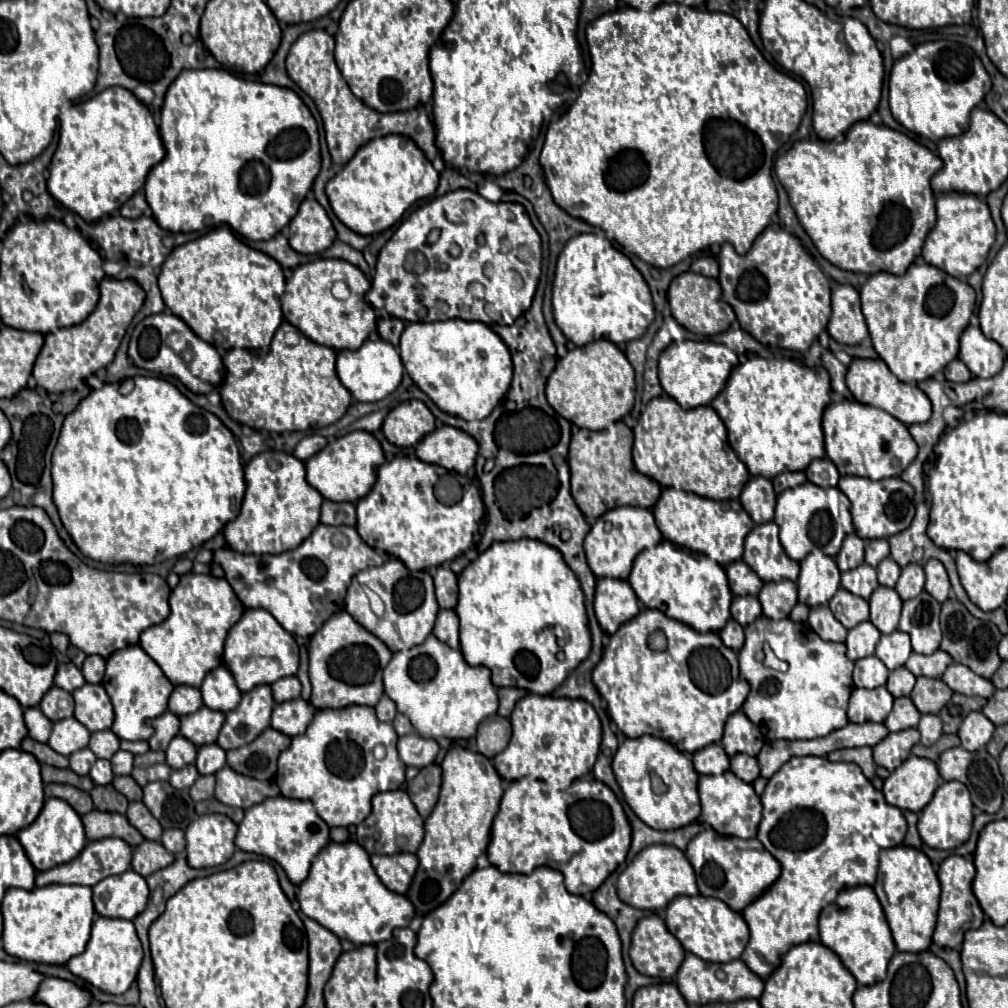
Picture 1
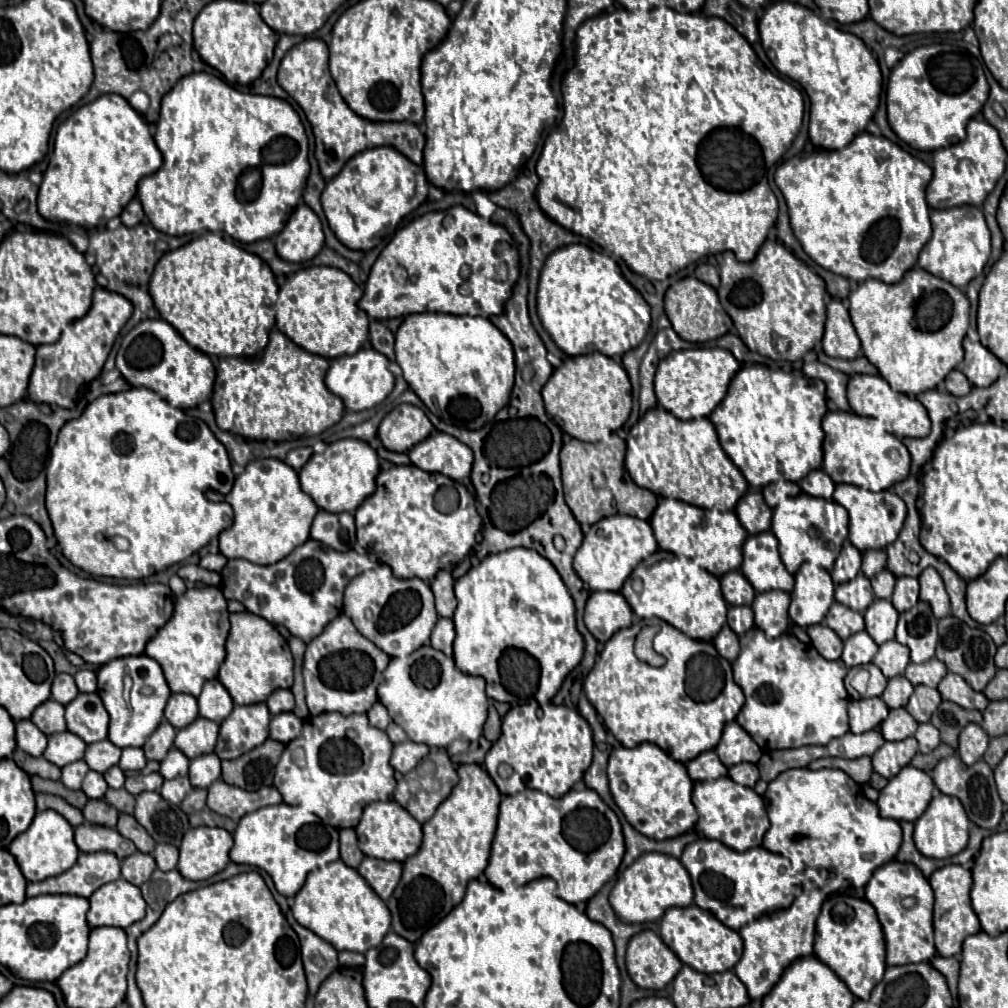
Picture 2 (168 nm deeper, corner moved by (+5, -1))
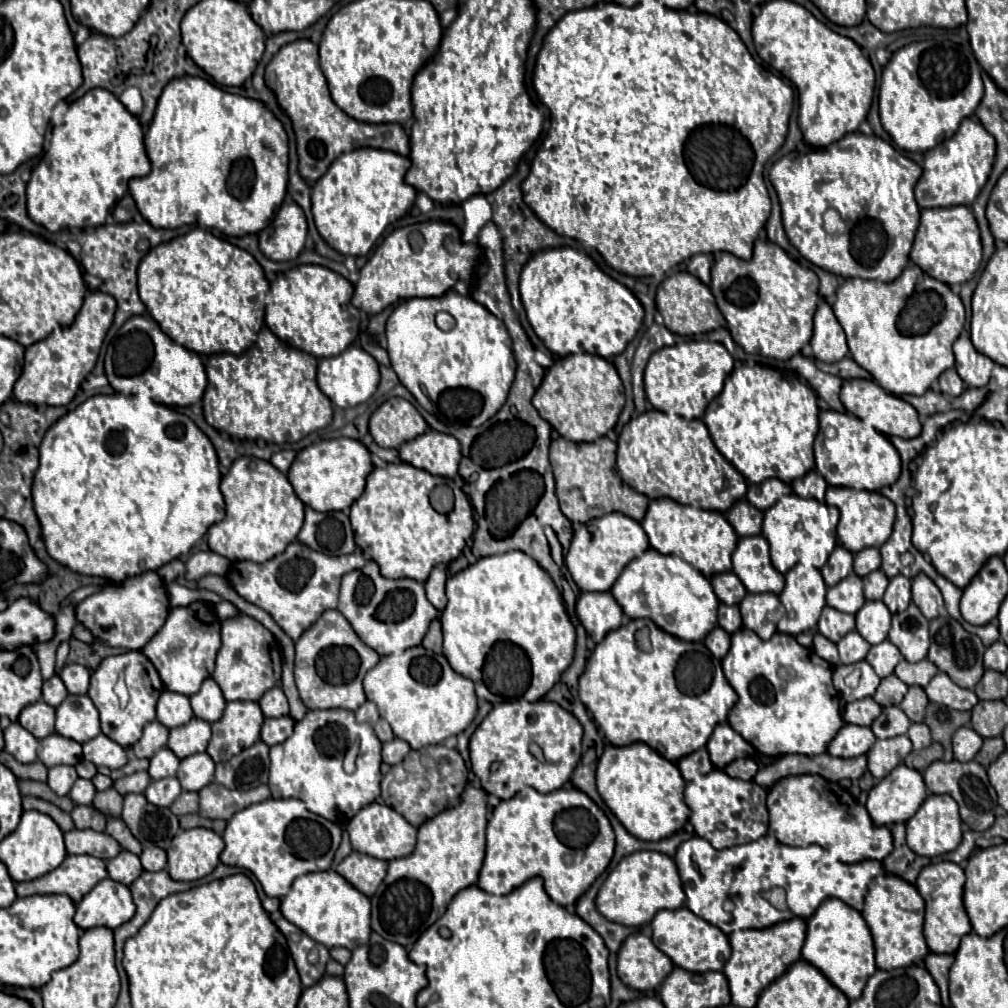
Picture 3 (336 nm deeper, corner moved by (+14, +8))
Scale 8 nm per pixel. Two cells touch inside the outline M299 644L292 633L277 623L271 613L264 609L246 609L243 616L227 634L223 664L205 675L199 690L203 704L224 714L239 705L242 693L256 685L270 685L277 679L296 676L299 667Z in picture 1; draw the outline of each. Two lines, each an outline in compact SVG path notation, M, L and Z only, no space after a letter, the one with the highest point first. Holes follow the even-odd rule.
M260 608L246 609L227 634L223 664L229 667L239 690L246 693L256 685L271 686L277 679L296 676L300 663L299 646L296 637L285 631L271 613Z
M225 664L211 669L198 688L203 697L203 704L224 714L235 709L242 698L242 691L237 687L229 667Z

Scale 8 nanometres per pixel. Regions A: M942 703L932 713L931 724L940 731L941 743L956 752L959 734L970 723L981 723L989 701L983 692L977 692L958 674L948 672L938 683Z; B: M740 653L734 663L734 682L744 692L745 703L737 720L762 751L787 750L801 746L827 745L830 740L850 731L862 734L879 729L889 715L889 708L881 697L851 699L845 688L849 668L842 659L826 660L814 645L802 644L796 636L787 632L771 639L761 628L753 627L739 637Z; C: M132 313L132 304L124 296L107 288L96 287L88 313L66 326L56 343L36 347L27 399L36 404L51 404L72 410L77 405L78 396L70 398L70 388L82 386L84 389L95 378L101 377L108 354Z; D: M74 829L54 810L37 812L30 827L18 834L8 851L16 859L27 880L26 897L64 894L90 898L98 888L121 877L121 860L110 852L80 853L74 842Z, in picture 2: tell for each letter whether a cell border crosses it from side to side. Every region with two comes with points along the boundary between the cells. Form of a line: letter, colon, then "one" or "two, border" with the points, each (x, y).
A: two, border (943, 701), (952, 701), (961, 707), (972, 710), (976, 709), (982, 713)
B: two, border (851, 699), (846, 707), (849, 730)
C: one
D: two, border (80, 853), (69, 868), (57, 875), (51, 875), (44, 879), (27, 883)

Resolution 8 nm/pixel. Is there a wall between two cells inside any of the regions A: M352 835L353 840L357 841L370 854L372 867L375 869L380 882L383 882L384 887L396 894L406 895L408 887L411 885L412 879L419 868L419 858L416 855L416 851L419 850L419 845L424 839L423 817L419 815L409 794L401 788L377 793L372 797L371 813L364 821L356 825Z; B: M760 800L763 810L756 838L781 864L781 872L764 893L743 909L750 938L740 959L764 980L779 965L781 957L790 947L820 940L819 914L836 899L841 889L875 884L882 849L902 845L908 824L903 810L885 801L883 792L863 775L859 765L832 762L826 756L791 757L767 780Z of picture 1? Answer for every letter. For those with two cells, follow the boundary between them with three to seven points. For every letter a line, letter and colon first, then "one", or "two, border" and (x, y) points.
A: two, border (415, 853), (404, 851), (392, 854), (370, 854)
B: one

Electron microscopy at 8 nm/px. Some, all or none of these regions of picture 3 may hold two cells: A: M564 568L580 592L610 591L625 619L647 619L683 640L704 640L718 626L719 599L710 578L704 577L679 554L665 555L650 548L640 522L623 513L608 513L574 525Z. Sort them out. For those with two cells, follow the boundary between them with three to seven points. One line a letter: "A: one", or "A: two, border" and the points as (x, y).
A: two, border (650, 548), (647, 548), (640, 555), (633, 558), (622, 569), (612, 583), (610, 590)

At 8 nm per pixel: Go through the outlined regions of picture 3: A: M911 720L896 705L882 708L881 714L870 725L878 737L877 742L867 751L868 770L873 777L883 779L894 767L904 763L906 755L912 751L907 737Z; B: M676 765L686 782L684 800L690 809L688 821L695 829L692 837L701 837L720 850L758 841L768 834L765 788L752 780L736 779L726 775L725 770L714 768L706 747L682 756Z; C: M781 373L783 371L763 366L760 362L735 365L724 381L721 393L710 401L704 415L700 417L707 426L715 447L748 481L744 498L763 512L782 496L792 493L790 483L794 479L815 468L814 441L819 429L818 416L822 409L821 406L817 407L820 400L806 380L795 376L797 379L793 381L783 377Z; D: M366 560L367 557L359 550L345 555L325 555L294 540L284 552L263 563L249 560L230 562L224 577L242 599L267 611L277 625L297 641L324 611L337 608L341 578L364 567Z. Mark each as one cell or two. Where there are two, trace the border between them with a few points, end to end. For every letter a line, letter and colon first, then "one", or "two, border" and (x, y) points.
A: two, border (906, 734), (897, 734), (878, 739)
B: two, border (714, 768), (708, 773), (696, 776), (686, 782)
C: two, border (789, 483), (781, 478), (769, 477), (760, 482), (748, 484)
D: one

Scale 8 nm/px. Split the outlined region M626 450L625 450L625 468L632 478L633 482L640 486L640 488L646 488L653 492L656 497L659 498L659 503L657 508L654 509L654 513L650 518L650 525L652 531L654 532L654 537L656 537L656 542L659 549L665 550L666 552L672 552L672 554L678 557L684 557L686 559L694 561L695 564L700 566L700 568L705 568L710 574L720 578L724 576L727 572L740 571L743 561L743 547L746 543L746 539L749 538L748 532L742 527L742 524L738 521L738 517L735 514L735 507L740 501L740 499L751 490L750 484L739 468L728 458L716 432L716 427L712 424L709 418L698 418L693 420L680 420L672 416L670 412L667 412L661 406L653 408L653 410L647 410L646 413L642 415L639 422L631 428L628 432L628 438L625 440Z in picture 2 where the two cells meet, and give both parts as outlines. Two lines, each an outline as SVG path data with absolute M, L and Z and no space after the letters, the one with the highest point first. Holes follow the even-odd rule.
M658 406L642 415L639 422L629 430L625 444L625 468L630 478L640 488L650 490L659 499L673 498L698 508L726 512L735 511L740 499L751 490L742 472L722 449L716 427L709 418L680 420Z
M661 498L649 522L659 549L680 558L689 558L718 578L727 572L740 571L743 547L749 535L738 521L735 511L719 512L673 498Z

